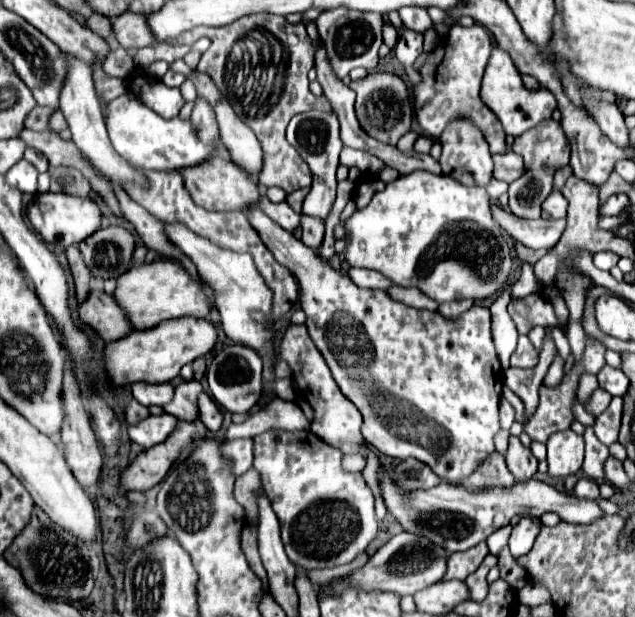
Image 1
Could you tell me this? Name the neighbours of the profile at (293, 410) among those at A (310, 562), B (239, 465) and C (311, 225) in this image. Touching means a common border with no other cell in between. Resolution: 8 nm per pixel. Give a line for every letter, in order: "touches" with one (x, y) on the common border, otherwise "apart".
A: touches (280, 429)
B: touches (237, 439)
C: apart

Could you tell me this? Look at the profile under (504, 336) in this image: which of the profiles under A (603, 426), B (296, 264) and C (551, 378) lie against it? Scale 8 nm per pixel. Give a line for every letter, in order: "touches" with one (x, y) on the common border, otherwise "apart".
A: apart
B: touches (493, 341)
C: apart

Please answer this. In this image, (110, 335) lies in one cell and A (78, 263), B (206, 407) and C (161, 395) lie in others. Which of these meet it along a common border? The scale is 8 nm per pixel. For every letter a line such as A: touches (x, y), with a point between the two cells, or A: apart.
A: touches (89, 292)
B: apart
C: apart

